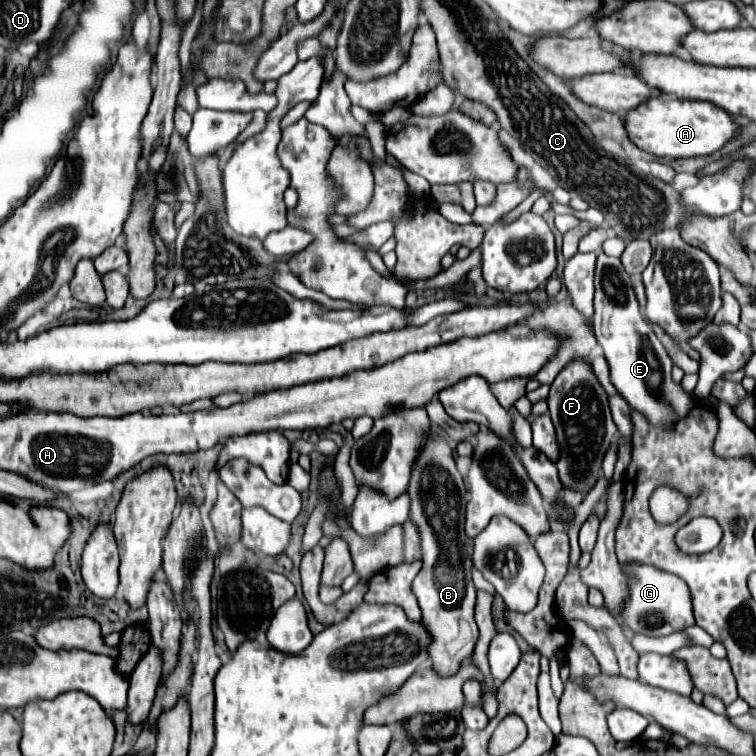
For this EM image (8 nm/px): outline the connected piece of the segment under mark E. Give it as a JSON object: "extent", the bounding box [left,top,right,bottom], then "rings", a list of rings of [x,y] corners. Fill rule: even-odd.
{"extent":[595,253,693,427],"rings":[[[599,253],[595,269],[595,337],[605,351],[605,359],[611,369],[611,383],[619,395],[637,411],[641,411],[651,423],[671,427],[677,419],[687,415],[693,407],[693,393],[683,391],[673,383],[671,367],[665,347],[651,331],[649,323],[639,311],[639,303],[631,285],[629,273],[623,269],[617,257]]]}

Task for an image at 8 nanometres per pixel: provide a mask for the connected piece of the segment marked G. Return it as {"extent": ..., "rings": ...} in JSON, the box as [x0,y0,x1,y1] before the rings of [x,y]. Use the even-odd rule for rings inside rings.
{"extent":[619,561,695,637],"rings":[[[635,561],[635,563],[627,563],[625,577],[627,577],[629,597],[627,597],[623,611],[619,615],[619,623],[631,635],[641,633],[647,637],[663,637],[663,635],[687,629],[695,623],[689,587],[677,575],[671,575],[667,571],[653,567],[653,565]]]}

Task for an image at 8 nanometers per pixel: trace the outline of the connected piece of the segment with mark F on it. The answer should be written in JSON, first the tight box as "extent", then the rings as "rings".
{"extent":[547,359,617,493],"rings":[[[573,359],[563,367],[555,383],[551,385],[547,403],[561,449],[561,459],[557,461],[561,483],[563,487],[587,493],[601,473],[603,455],[607,453],[611,441],[617,437],[617,427],[611,419],[607,393],[597,381],[587,359]]]}

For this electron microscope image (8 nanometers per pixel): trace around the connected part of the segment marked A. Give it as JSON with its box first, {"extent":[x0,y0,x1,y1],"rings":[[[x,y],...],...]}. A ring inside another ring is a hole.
{"extent":[623,95,739,159],"rings":[[[667,95],[651,97],[649,101],[629,109],[625,113],[623,123],[633,145],[637,145],[639,149],[651,155],[667,157],[667,159],[697,157],[719,151],[739,129],[739,125],[733,121],[733,117],[727,111],[707,101],[677,99]]]}

